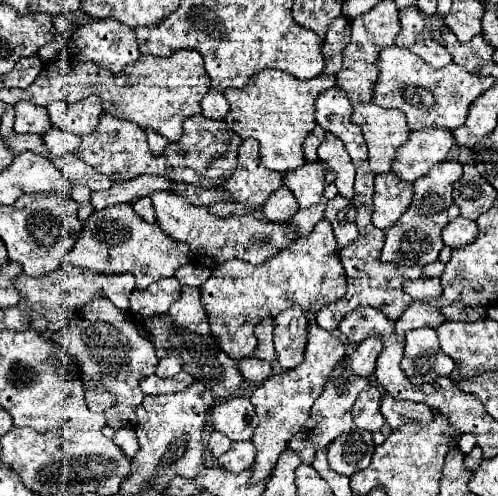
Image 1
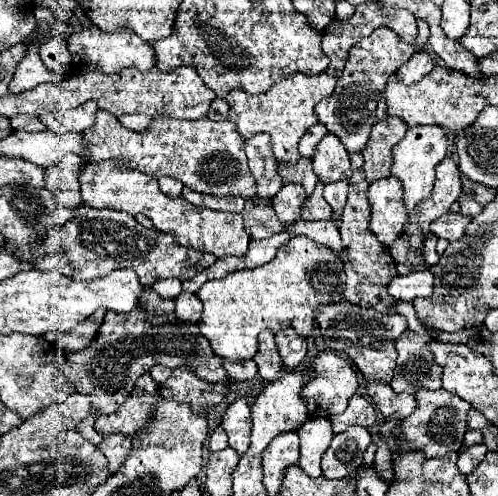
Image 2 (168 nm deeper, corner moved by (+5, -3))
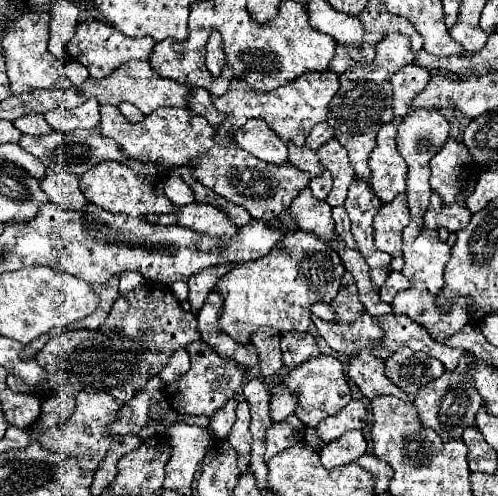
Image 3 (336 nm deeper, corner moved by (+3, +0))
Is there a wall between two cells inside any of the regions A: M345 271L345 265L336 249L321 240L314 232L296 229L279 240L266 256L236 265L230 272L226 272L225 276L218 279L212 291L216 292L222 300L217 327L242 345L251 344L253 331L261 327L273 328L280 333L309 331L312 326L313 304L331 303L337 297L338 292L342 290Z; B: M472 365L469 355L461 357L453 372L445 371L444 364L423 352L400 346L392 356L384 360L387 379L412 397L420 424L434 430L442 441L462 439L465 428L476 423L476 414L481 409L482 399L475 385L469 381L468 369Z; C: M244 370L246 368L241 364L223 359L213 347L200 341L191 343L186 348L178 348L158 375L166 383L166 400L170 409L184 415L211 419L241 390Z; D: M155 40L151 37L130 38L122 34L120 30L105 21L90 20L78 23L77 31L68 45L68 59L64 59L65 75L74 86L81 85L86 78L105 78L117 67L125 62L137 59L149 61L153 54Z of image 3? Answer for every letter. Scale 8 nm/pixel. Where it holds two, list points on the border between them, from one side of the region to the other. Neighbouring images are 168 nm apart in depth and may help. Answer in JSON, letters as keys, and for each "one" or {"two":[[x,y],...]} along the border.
{"A":"one","B":{"two":[[446,371],[425,383],[413,397]]},"C":{"two":[[186,348],[189,355],[188,370],[166,383]]},"D":{"two":[[69,58],[76,59],[88,71],[89,77]]}}

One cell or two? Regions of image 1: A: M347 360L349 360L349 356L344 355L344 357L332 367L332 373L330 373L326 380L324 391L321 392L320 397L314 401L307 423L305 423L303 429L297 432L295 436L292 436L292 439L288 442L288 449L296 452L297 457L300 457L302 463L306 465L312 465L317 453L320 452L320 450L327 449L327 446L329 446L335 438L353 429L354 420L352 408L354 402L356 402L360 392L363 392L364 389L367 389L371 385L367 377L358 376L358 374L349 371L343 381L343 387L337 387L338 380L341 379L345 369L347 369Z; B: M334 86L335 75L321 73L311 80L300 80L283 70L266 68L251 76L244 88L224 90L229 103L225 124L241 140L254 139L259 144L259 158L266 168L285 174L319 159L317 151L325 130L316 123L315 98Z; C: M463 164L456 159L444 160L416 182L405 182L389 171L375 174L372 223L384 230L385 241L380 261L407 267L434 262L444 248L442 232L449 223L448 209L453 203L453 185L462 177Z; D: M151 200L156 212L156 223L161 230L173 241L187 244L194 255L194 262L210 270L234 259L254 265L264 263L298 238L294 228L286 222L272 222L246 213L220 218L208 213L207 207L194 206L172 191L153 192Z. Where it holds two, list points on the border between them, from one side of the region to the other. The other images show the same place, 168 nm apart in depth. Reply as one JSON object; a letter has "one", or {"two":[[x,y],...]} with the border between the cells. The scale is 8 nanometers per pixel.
{"A":"one","B":{"two":[[317,125],[305,137],[301,145],[303,156],[307,161]]},"C":{"two":[[413,183],[411,201],[399,218],[384,230]]},"D":"one"}

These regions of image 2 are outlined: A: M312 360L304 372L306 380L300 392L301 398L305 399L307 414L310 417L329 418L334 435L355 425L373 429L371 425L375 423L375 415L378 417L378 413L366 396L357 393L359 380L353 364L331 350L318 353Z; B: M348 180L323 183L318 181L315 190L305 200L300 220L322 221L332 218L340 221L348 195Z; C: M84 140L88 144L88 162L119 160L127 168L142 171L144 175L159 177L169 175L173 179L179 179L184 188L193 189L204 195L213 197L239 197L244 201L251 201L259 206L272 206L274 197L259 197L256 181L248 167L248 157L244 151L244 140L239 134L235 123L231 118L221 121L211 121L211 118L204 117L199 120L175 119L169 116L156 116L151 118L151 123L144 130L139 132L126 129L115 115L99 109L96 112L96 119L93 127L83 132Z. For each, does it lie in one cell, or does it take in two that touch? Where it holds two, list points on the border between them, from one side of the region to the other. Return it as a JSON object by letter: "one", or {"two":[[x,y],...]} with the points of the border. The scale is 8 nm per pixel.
{"A":{"two":[[357,394],[347,402],[340,412],[333,414],[329,418]]},"B":{"two":[[325,184],[322,196],[331,210],[332,217]]},"C":"one"}

